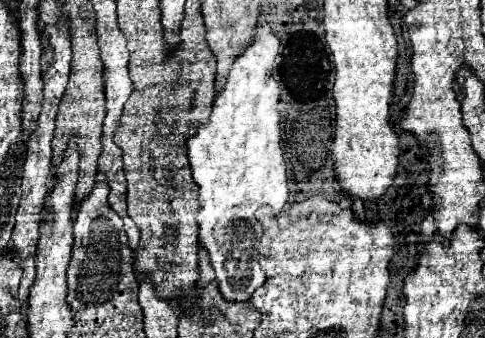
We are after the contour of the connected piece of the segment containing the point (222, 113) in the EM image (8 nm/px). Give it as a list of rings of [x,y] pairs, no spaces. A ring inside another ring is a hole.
[[[267,23],[257,25],[257,37],[247,51],[235,59],[227,77],[225,89],[213,101],[209,125],[197,129],[197,135],[187,141],[189,165],[193,181],[199,187],[199,245],[209,253],[211,265],[217,273],[217,283],[223,299],[247,301],[257,287],[263,285],[265,275],[259,267],[259,241],[263,235],[261,223],[255,219],[255,211],[261,205],[281,209],[287,203],[289,179],[287,163],[279,137],[279,85],[273,79],[273,63],[279,53],[279,39],[271,33]]]

